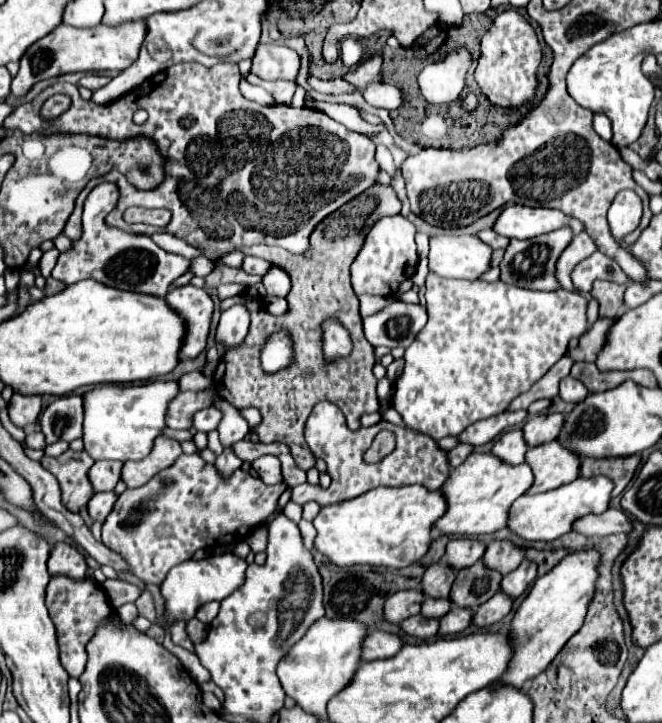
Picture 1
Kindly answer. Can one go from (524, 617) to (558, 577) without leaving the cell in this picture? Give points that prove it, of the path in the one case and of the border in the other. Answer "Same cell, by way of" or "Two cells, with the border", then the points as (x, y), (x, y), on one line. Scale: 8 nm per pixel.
Same cell, by way of (542, 604)

